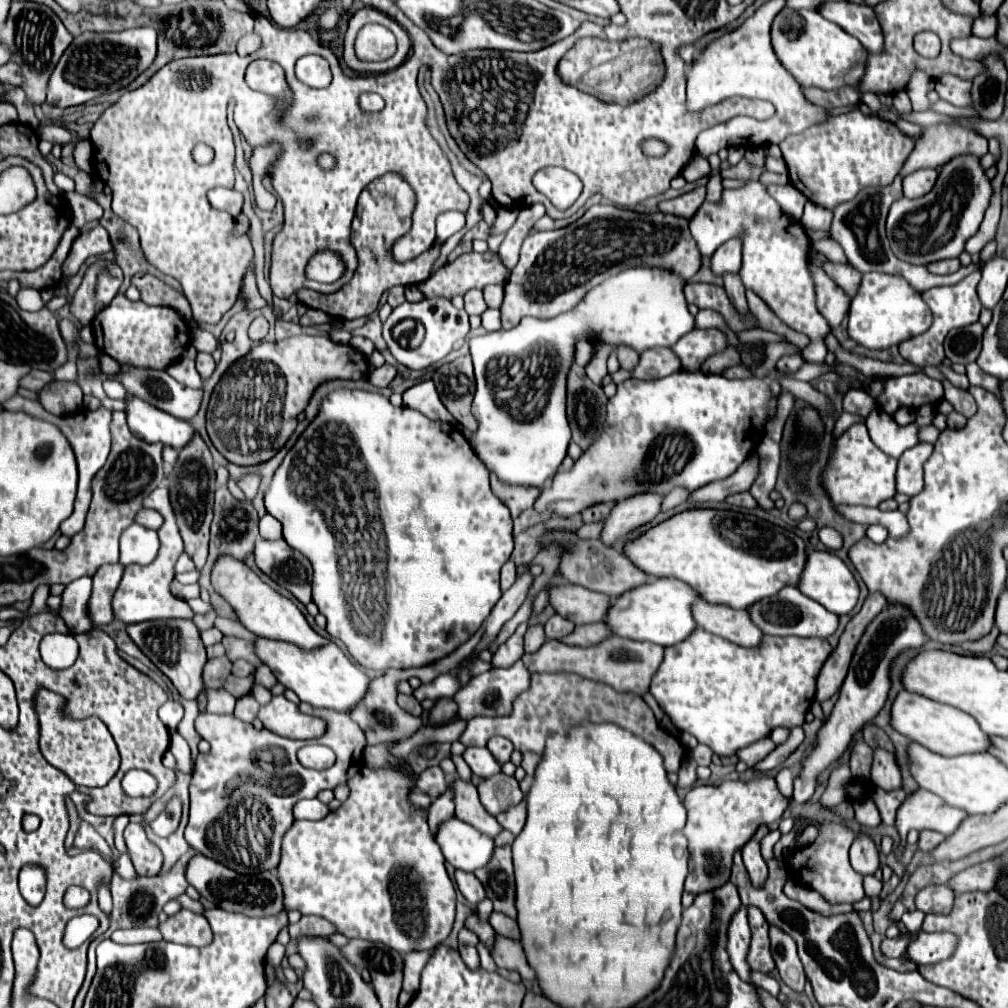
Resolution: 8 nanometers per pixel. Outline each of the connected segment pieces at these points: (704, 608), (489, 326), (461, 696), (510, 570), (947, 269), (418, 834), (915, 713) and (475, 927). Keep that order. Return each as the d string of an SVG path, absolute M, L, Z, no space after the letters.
M698 600L696 604L692 604L692 616L698 628L704 628L710 634L722 636L748 648L760 644L762 632L752 624L752 620L748 620L746 610L734 610L728 606L716 606Z
M486 310L484 314L482 314L482 328L486 330L486 332L492 332L492 330L500 330L502 326L500 326L500 310Z
M518 660L512 668L500 668L500 670L488 670L484 674L478 674L456 692L454 700L458 704L458 712L462 720L470 720L474 716L508 716L512 712L514 700L520 696L520 692L526 692L530 688L530 672L524 666L522 660Z
M508 560L502 566L502 590L508 590L516 580L516 564L512 560Z
M952 258L952 260L940 260L940 262L932 262L926 266L932 274L952 274L960 268L960 260Z
M388 766L388 768L364 768L360 770L356 776L352 776L352 780L348 780L348 788L350 788L350 796L348 800L334 812L330 812L326 818L318 820L318 822L304 822L304 820L296 820L288 832L282 838L282 858L280 864L276 868L276 876L282 884L284 890L284 906L286 910L298 910L302 914L314 914L314 916L322 916L328 922L332 922L336 926L336 932L344 934L346 938L362 938L362 940L370 940L370 942L382 942L390 948L394 948L400 954L408 954L414 950L432 950L438 944L442 944L454 924L454 914L456 914L456 890L452 880L446 874L444 868L444 856L440 852L440 846L436 844L430 828L428 828L428 812L416 804L410 802L410 788L416 780L416 772L408 766Z
M898 692L892 712L890 712L890 726L906 736L912 742L922 744L924 748L930 748L936 754L942 756L958 756L966 752L986 752L988 748L988 736L980 732L980 726L976 726L976 720L972 716L960 712L958 708L944 706L940 702L934 702L930 698L924 698L920 694L912 692Z
M472 914L472 916L466 918L464 926L470 928L472 932L476 932L478 938L480 938L480 942L490 950L490 944L492 944L492 938L494 938L494 928L492 928L488 922L484 922L484 920L480 920L476 914Z

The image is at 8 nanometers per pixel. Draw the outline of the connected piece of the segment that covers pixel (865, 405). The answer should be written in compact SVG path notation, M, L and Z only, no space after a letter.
M864 388L848 392L844 396L844 402L842 402L844 412L850 412L850 414L856 414L856 416L862 416L862 418L866 418L874 410L874 406L876 404L874 404L872 396Z

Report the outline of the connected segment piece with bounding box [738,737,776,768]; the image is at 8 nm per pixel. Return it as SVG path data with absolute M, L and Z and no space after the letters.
M766 737L764 740L758 740L756 744L750 744L748 748L742 748L742 750L738 752L738 758L744 760L744 762L748 764L748 768L752 768L752 766L758 764L762 758L766 758L774 748L776 748L776 744L774 744L769 737Z

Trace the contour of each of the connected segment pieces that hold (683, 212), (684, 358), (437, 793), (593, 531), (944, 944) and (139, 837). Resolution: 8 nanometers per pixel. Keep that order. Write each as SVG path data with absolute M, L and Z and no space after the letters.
M696 186L692 192L686 192L674 200L660 202L658 210L668 212L668 214L676 214L676 216L684 216L684 218L692 218L696 214L696 210L704 204L704 196L706 196L706 188Z
M708 328L708 330L692 330L686 336L682 336L680 342L672 346L676 356L682 362L684 370L696 372L700 370L702 362L714 354L720 354L726 348L728 340L726 334L718 328Z
M430 766L426 768L418 780L416 780L416 786L420 792L428 794L432 800L434 798L440 798L446 790L448 790L448 782L446 782L446 776L444 772L440 770L440 766Z
M598 520L598 522L592 522L592 524L584 524L578 530L578 536L584 536L584 538L600 538L602 528L604 528L604 520Z
M934 932L930 934L930 946L934 950L934 958L936 960L946 960L954 954L958 944L958 938L950 932Z
M130 822L124 830L130 860L140 876L156 876L162 868L162 852L146 838L142 824Z

